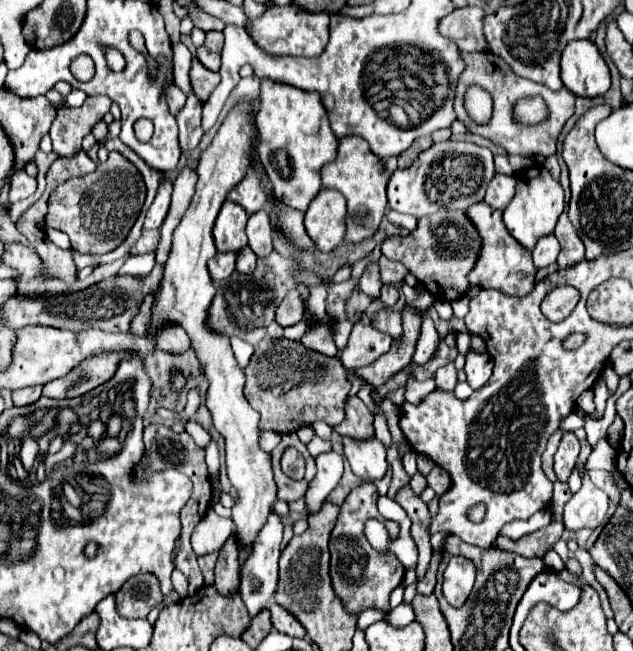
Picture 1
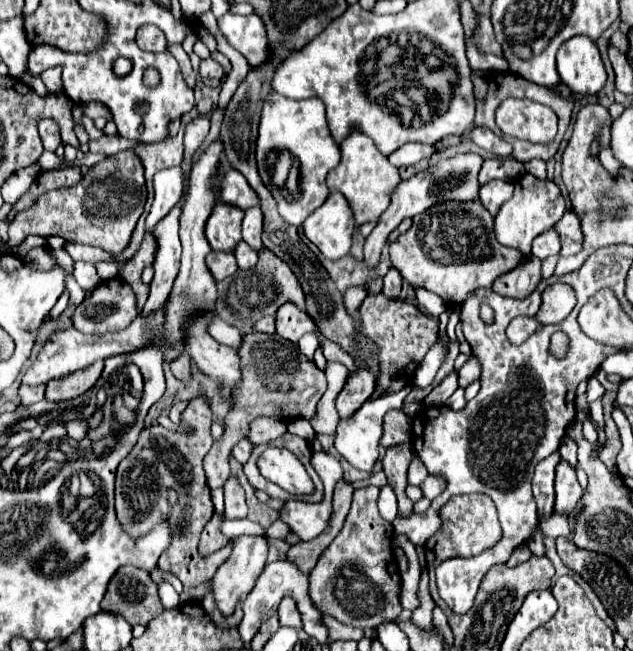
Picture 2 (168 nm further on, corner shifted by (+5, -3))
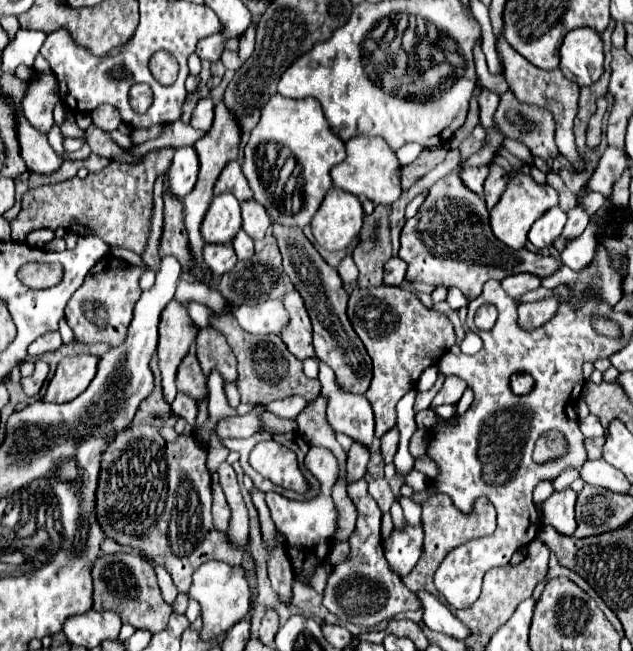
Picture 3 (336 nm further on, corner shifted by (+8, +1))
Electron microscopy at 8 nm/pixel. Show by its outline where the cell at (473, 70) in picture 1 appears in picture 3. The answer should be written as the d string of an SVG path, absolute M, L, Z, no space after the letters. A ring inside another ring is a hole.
M507 90L505 94L501 94L499 104L517 104L517 108L523 116L537 122L537 126L531 132L521 132L519 128L509 126L509 122L505 120L505 108L499 106L493 120L495 120L495 128L501 130L501 134L523 142L531 150L533 156L539 156L543 160L559 156L557 144L555 144L555 122L553 122L553 114L549 114L549 110L541 110L541 106L527 106L523 102L517 102L513 90Z

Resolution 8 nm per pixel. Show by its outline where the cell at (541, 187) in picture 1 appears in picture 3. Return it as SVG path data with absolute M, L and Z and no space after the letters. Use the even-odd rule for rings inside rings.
M517 172L511 180L507 190L503 192L501 200L497 202L497 206L491 210L491 228L493 234L507 244L513 250L519 250L525 246L527 242L527 232L533 226L535 220L539 220L547 210L551 210L553 206L559 204L559 194L555 188L551 188L549 184L537 184L529 174Z

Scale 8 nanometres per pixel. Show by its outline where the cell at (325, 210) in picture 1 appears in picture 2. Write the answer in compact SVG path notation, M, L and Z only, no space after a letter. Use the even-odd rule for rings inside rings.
M332 192L328 200L304 222L306 238L316 244L328 260L340 260L350 252L354 230L356 224L352 208L340 192Z

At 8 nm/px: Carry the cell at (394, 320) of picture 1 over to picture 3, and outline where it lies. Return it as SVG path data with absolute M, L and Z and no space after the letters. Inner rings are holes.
M399 286L355 288L349 296L347 314L371 356L373 377L365 398L371 402L375 412L375 436L381 438L397 424L397 402L417 384L421 372L439 362L437 358L441 358L455 344L455 332L443 314L433 308L425 308L413 292Z

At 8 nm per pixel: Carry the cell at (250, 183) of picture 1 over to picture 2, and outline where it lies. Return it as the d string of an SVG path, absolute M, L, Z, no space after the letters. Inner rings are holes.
M230 168L220 180L220 200L226 204L234 204L242 210L248 210L258 204L258 194L248 186L246 178L238 170Z

